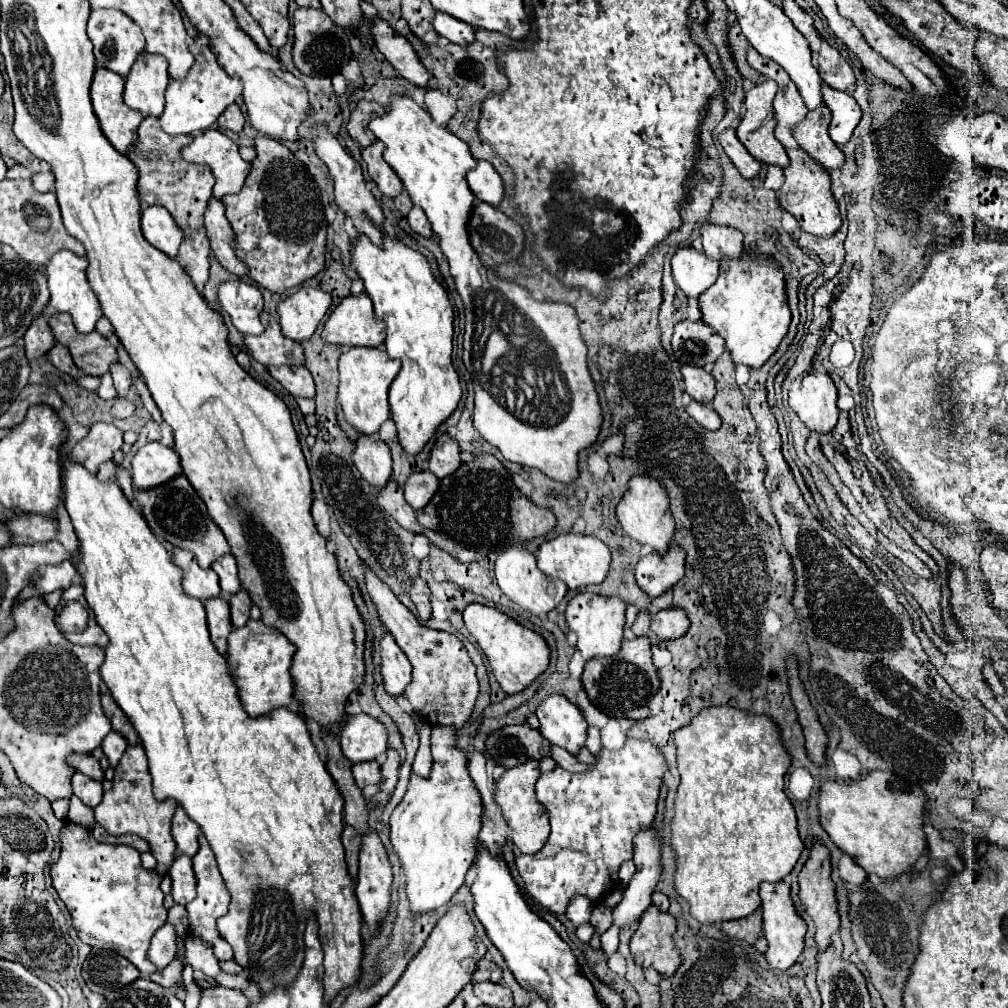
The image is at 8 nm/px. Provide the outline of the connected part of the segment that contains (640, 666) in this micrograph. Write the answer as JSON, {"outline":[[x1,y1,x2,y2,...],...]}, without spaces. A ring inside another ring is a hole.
{"outline":[[634,638,624,640,622,650,610,658,594,658,584,666,582,686,590,702,610,718,628,718,644,720,650,716,648,702,660,690,660,674,652,664,650,640]]}

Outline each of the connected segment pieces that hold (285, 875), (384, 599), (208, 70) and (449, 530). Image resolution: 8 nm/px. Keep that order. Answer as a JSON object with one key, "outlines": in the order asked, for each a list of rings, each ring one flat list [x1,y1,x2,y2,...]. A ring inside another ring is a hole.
{"outlines":[[[60,452,60,464,62,464,62,480,64,480,64,508,68,510,68,514,72,518,72,526,74,526,74,532,76,532,78,542,80,542,80,564,84,566,84,572,82,572,84,598,86,598,88,606,92,608,98,626,110,638,108,646,104,648,106,658,104,658,104,664,100,666,100,676,106,682,114,702,128,716,128,720,132,722,134,730,138,732,138,738,142,740,140,744,144,746,146,756,148,756,148,768,150,768,150,774,152,774,154,796,158,800,164,800,164,798,178,800,178,804,186,810,186,814,202,828,208,844,212,846,212,850,216,854,216,862,218,862,220,874,222,874,222,878,224,878,224,882,226,882,226,886,228,886,228,890,232,894,232,900,230,900,230,906,228,906,228,914,218,918,218,932,232,946,234,960,244,966,246,976,254,978,258,982,260,992,268,992,272,986,290,984,296,978,296,974,300,972,300,966,304,962,304,926,306,926,308,914,314,912,316,920,318,920,318,936,320,936,322,950,324,950,324,992,326,992,324,1000,328,1004,338,994,340,988,350,986,350,984,354,984,358,980,360,960,362,960,360,908,358,908,358,900,354,896,352,880,350,880,348,870,346,870,344,848,342,848,342,842,340,842,340,834,344,830,344,826,342,826,344,800,342,800,342,796,340,796,332,776,328,774,324,762,320,760,320,756,316,752,316,746,312,744,310,734,308,734,306,724,304,724,300,714,290,712,288,708,276,708,276,710,272,710,272,712,260,716,260,718,252,718,244,710,244,706,242,706,240,698,238,698,238,688,236,688,236,684,234,684,234,680,232,680,232,676,228,672,228,660,224,656,220,656,220,652,210,642,210,634,208,634,208,628,206,628,204,604,200,600,188,598,184,594,180,568,172,562,172,558,166,552,166,548,150,532,146,520,130,504,130,500,124,496,122,488,114,480,100,482,96,478,96,474,90,474,82,464,70,460,62,452],[274,890,276,890,276,898,268,898,268,894,274,892]],[[364,564,364,580,366,592,374,602,382,624,390,630,396,644,402,648,402,652,412,664,412,680,402,696,412,704,414,712,428,724,462,728,468,716,472,714,478,696,476,670,466,648,454,634,422,626,416,620,416,616,396,598,396,594,384,582,380,582,376,572,372,572,368,564]],[[202,34,190,42,190,52,194,54,194,66,190,74,182,82,170,80,170,86,166,90,166,108,160,116,160,128,170,136,198,134,208,130,226,110,226,106,230,106,236,100,236,96,242,94,240,80,234,80,224,72,224,68,216,62,216,56,212,54,208,40]],[[478,454,472,462,462,464,452,476,442,478,438,492,422,510,414,510,406,504,402,488,394,480,378,492,378,504,404,530,424,534,430,544,442,548,460,562,482,560,490,552,504,550,506,546,546,536,556,524,550,510,536,506,520,494,502,462,492,454],[456,474,462,474,462,480,456,480]]]}

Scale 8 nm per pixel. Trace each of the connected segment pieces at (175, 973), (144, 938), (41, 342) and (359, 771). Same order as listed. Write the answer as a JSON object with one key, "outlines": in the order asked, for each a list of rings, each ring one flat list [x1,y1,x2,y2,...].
{"outlines":[[[174,960,164,972,153,973,152,976,150,976,150,980,156,982,156,984,160,984,160,986,164,986,164,988,170,988,170,986,182,976,182,968,184,968,184,962]],[[66,822,60,840,62,852,58,862,52,864,50,876,60,900,72,916,72,926,76,928,78,938,88,946,118,952,140,970,142,978,148,978,154,970,146,952,152,936,166,920,160,874,142,868,138,850,130,846,102,844,88,828,78,824]],[[38,316,38,320,30,324,28,332,24,334,24,344,26,344,28,360,44,356,54,346,54,336,44,316]],[[378,760,358,762,352,766,352,774,354,774,354,780,360,788,370,786,370,784,378,784,380,782,380,764,378,764]]]}

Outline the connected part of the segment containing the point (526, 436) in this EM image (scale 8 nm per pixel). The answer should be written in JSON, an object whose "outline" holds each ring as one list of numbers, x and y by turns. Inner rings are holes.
{"outline":[[392,94,390,104,386,106,386,112,370,120,368,130,380,142,384,142,386,146,382,154,384,160,398,174,412,202,426,212,434,232,440,238,442,252,446,254,450,262,450,272,454,276,456,290,462,296,464,314,466,314,462,360,464,360,466,370,470,372,474,392,476,392,474,428,490,444,494,444,504,454,506,460,522,464,522,466,538,468,554,480,572,482,578,476,578,452,594,444,600,424,602,424,602,410,598,404,594,382,586,366,586,346,578,332,578,316,574,308,568,304,560,304,560,302,536,302,526,288,498,278,492,268,486,268,480,262,466,234,466,220,474,204,474,196,466,184,466,172,476,166,476,160,472,158,466,142,456,138,448,128,442,128,440,124,436,124,422,106,418,106,412,98,404,94],[494,330,500,330,504,334,510,350,506,356,500,356,494,360,494,364,486,366,484,364,486,342],[512,380,518,386,510,386,508,382]]}

